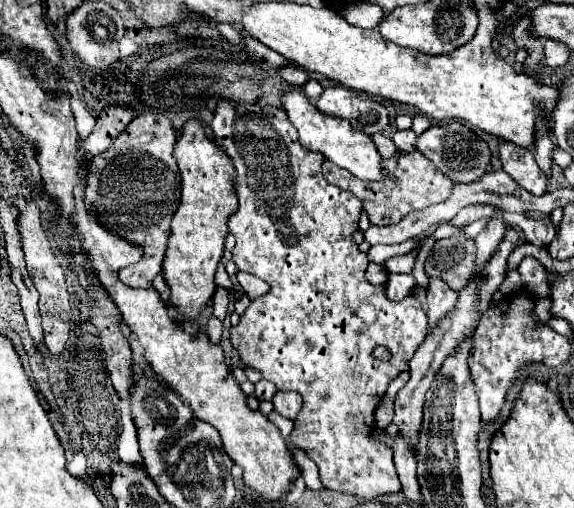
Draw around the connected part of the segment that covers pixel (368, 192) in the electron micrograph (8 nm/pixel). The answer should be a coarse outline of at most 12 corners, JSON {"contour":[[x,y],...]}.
{"contour":[[419,151],[381,161],[363,181],[331,161],[323,177],[363,203],[371,225],[399,223],[451,195]]}

